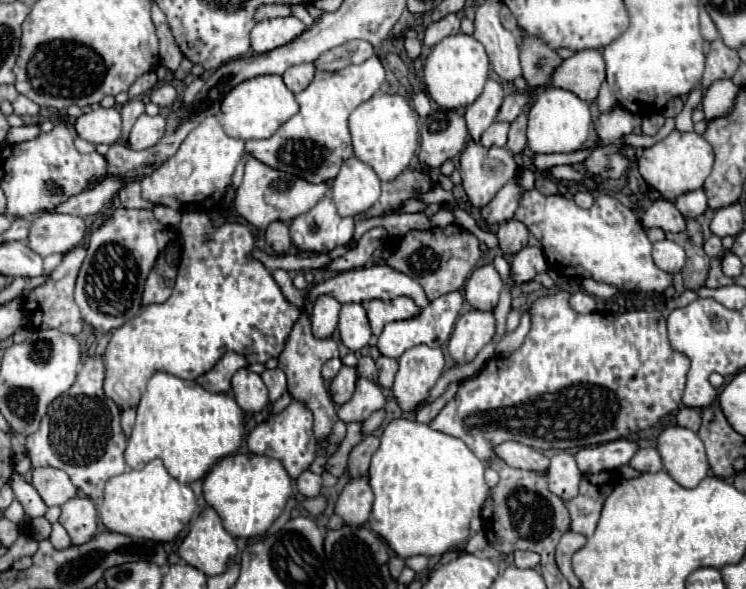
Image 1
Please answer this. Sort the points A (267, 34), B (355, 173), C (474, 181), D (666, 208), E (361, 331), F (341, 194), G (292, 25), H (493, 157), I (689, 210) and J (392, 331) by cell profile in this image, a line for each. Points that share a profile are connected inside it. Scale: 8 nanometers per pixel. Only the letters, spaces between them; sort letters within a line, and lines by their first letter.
A G
B F
C H
D
E
I
J

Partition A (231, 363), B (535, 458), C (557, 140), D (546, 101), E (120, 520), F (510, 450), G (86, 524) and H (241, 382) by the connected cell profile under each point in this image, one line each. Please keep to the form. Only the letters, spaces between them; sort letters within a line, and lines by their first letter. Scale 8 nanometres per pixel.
A
B F
C D
E
G
H

